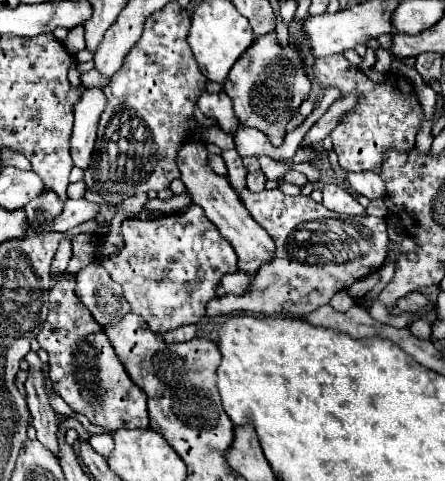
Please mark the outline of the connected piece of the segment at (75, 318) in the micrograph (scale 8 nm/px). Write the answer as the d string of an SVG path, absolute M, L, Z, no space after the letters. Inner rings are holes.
M62 273L60 281L50 287L48 317L38 333L38 343L50 355L50 379L54 391L70 405L74 413L88 417L92 425L104 429L136 429L148 427L146 393L126 375L122 361L114 353L106 333L82 307L74 293L76 279Z

